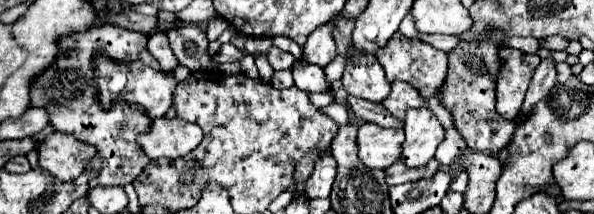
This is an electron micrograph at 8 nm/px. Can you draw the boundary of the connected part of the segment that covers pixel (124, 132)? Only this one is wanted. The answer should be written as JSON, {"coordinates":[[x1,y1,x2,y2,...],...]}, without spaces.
{"coordinates":[[111,24,93,26,85,32,69,34,59,40,61,54,57,62,45,72,41,72,31,82,31,106,43,108,49,114,49,124,63,134,71,134,77,140,95,146,97,152,87,170,99,170,93,186,127,186,131,184,141,170,149,164,147,154,137,144,137,136,149,130,153,118,141,110,141,106,129,106,125,102,115,102,113,108,101,110,97,98,93,98,93,58,105,54,117,62,133,62,137,54,147,46,147,36,141,32,131,32]]}

